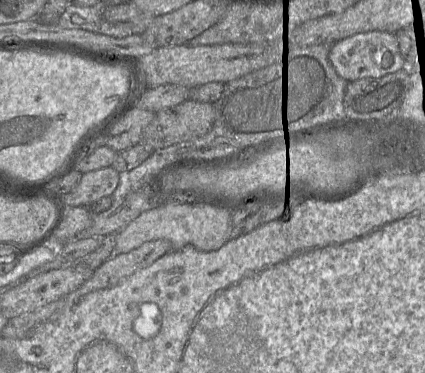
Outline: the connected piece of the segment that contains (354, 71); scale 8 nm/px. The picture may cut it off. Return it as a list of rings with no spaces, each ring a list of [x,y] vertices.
[[[363,32],[335,42],[329,60],[337,73],[349,82],[362,78],[381,78],[404,69],[405,57],[393,33]]]

